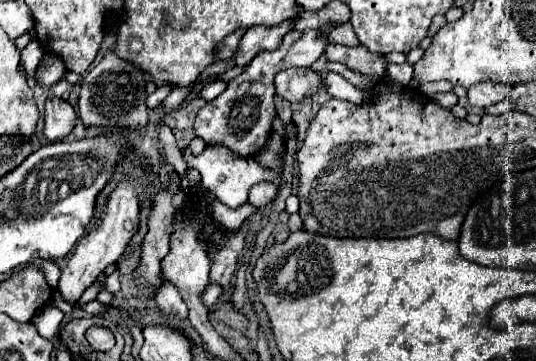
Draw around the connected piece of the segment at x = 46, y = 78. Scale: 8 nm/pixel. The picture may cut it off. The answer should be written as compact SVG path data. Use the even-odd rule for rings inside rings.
M46 54L44 60L36 68L36 84L40 88L52 88L56 86L66 74L64 62L56 54Z

